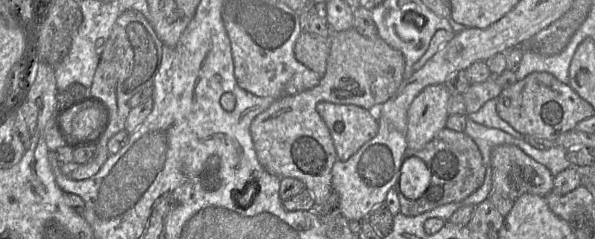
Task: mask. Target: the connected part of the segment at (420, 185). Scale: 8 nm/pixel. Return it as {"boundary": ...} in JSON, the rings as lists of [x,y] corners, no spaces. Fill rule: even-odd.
{"boundary":[[[406,156],[404,159],[398,182],[393,189],[403,194],[409,200],[419,198],[430,182],[430,172],[426,164],[415,156]]]}

